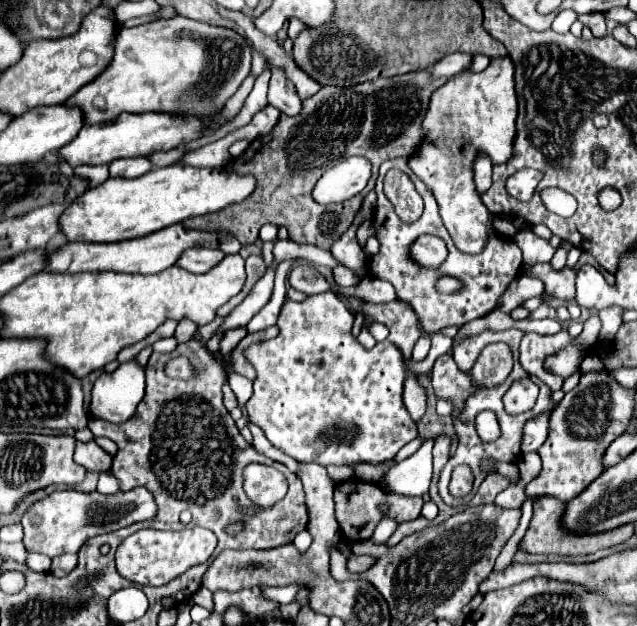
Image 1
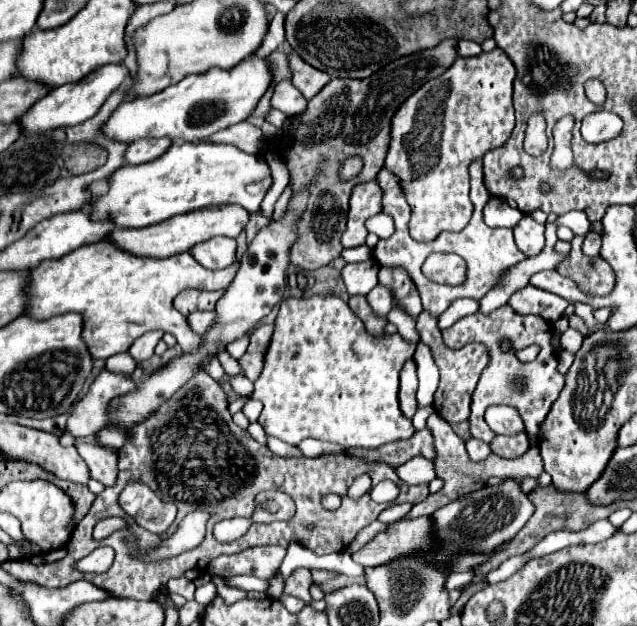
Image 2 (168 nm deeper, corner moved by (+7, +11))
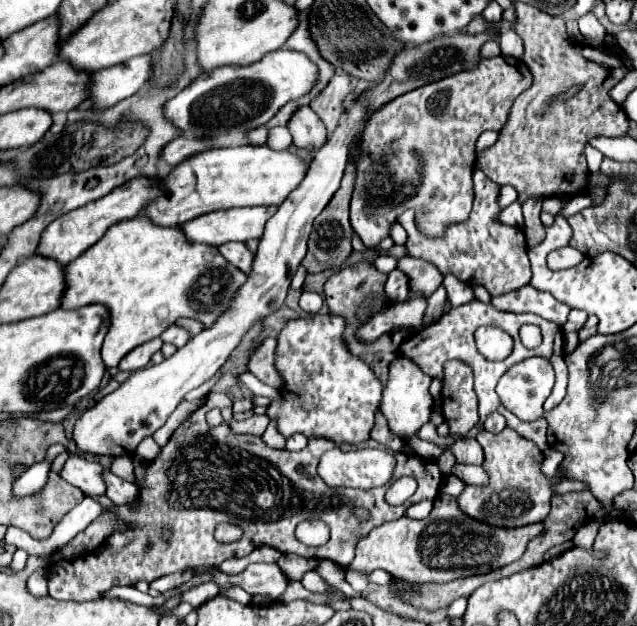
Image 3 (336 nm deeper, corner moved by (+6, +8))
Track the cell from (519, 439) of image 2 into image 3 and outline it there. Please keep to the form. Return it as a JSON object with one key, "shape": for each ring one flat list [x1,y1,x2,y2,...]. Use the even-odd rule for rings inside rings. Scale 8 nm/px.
{"shape":[[505,428,497,434,481,430,477,434,477,442,483,446,485,452,483,468,489,472,489,486,465,486,461,496,457,496,459,510,473,520,499,528,519,528,541,522,549,514,549,500,553,494,551,484,559,482,561,474,547,480,541,474,541,450,511,428]]}

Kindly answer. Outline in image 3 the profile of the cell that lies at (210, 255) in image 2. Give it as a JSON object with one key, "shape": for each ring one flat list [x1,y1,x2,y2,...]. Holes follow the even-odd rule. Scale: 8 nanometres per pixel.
{"shape":[[227,242,227,244,221,244,219,248,219,254,233,266,237,266,241,272,249,272,251,268,251,258,253,254,249,252,249,248,243,244,243,242]]}

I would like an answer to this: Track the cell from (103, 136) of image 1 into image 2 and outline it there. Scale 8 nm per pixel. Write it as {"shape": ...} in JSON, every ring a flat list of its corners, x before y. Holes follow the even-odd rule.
{"shape":[[250,55,232,69,212,67,206,73,188,75,180,83,170,85,160,93,122,103,104,125,104,133,110,139,126,143,142,137,170,137,174,141,200,143,220,129,246,121,262,95,268,91,270,83,270,63,258,55]]}

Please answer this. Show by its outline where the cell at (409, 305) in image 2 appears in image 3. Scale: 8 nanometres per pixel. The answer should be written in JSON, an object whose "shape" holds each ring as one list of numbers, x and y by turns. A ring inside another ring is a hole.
{"shape":[[411,256,397,260,397,270,401,270,409,278,409,290,429,298,435,288,441,286,441,272,433,264,425,264,425,260,417,260]]}

